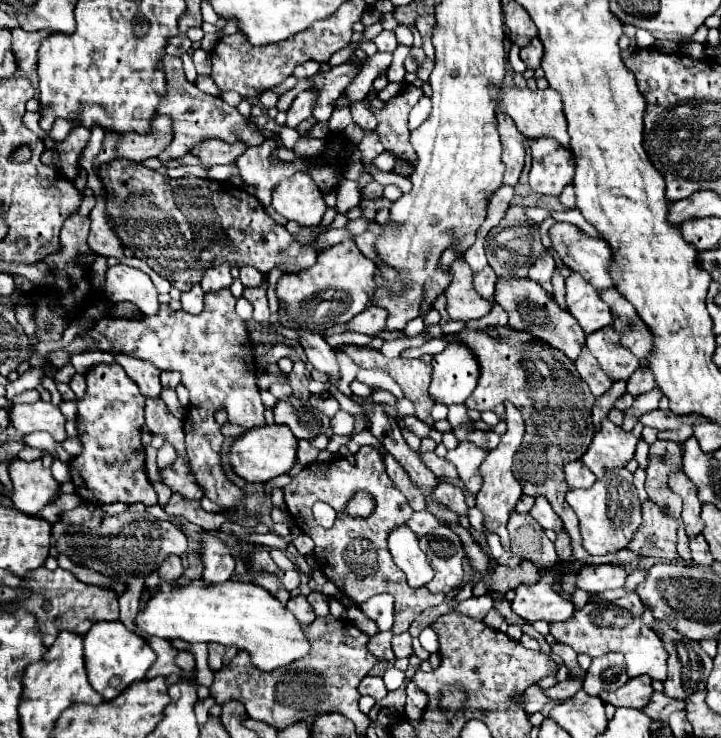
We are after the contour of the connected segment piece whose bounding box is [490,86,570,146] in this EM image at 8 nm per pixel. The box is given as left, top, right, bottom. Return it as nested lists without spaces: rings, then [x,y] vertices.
[[[490,86],[490,96],[498,102],[498,110],[508,114],[516,128],[526,136],[526,138],[540,138],[542,134],[550,134],[552,138],[556,138],[562,146],[570,146],[570,138],[568,138],[568,130],[566,130],[566,118],[562,112],[562,100],[558,98],[558,94],[552,88],[546,90],[518,90],[518,88],[496,88]]]

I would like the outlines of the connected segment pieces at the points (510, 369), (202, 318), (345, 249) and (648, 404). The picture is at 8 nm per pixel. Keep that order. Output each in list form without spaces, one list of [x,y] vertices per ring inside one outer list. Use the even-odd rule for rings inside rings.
[[[496,328],[500,338],[492,338],[482,330],[464,330],[456,342],[462,342],[470,346],[480,364],[480,380],[472,396],[466,400],[466,406],[478,410],[478,412],[492,411],[498,414],[500,420],[505,420],[505,402],[512,402],[524,422],[526,422],[526,436],[520,450],[514,454],[512,472],[514,478],[520,478],[522,490],[528,496],[544,494],[548,502],[552,504],[554,512],[564,522],[564,528],[572,536],[572,556],[576,560],[584,560],[590,566],[601,564],[614,564],[625,566],[640,559],[642,556],[627,548],[616,553],[608,553],[603,556],[590,556],[582,550],[582,538],[578,534],[578,520],[574,510],[564,500],[568,492],[568,484],[564,478],[564,464],[568,460],[582,458],[582,454],[590,448],[594,438],[594,424],[592,424],[592,406],[594,396],[586,388],[586,382],[578,378],[578,370],[574,362],[570,362],[560,350],[554,350],[552,346],[546,346],[544,342],[538,342],[530,338],[526,332],[518,332],[512,328]],[[522,340],[522,342],[516,342]],[[564,446],[576,446],[576,450],[568,450]],[[524,466],[532,466],[534,474],[532,478],[526,476]]]
[[[228,288],[206,294],[204,312],[200,314],[186,314],[186,312],[174,312],[168,304],[160,304],[158,312],[152,316],[138,316],[138,318],[114,318],[104,316],[100,318],[90,330],[84,332],[84,336],[92,338],[96,342],[96,350],[110,352],[110,354],[128,354],[140,360],[146,360],[154,364],[158,370],[176,370],[182,376],[182,384],[190,392],[190,404],[188,414],[184,422],[186,432],[186,450],[190,468],[196,476],[196,482],[202,486],[204,496],[208,496],[212,502],[224,506],[224,508],[236,508],[238,502],[244,498],[242,490],[232,486],[228,478],[224,476],[220,468],[220,448],[224,442],[224,436],[220,434],[220,424],[214,420],[216,408],[220,404],[226,406],[228,422],[245,427],[247,430],[266,424],[264,418],[265,407],[260,400],[260,390],[256,388],[256,360],[252,356],[252,340],[248,336],[248,330],[244,326],[244,320],[234,312],[236,298]]]
[[[342,240],[318,254],[316,264],[302,274],[284,274],[278,280],[278,302],[286,308],[286,314],[294,318],[294,322],[302,324],[302,328],[310,328],[318,334],[324,334],[326,328],[334,324],[348,322],[354,314],[360,314],[368,306],[366,288],[374,286],[372,274],[376,270],[374,260],[366,258],[354,244],[354,240]]]
[[[654,388],[654,390],[650,390],[650,392],[644,392],[644,394],[636,396],[632,408],[626,410],[626,416],[624,416],[624,424],[622,424],[622,428],[624,428],[624,430],[632,430],[642,414],[656,410],[656,408],[658,408],[658,402],[660,402],[660,396],[662,396],[662,394],[660,394],[658,388]]]

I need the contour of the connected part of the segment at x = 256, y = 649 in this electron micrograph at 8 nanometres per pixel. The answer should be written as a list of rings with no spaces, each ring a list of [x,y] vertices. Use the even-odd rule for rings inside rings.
[[[202,580],[192,582],[190,586],[176,588],[170,582],[164,582],[162,588],[152,592],[146,610],[138,612],[136,618],[138,630],[160,636],[166,640],[182,638],[186,642],[218,642],[224,646],[234,646],[238,650],[244,650],[250,654],[250,664],[262,672],[272,672],[280,666],[286,666],[294,660],[300,660],[310,652],[310,642],[300,626],[300,622],[294,618],[294,614],[282,606],[268,590],[264,590],[258,584],[252,582],[226,582],[222,586],[202,586]]]

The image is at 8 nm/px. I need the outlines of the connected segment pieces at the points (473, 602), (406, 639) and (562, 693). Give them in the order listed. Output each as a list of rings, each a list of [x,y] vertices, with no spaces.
[[[484,594],[484,596],[470,596],[470,598],[466,598],[466,600],[462,600],[462,602],[458,604],[456,612],[464,614],[464,616],[470,616],[470,618],[474,618],[474,620],[484,620],[486,612],[488,612],[492,606],[494,606],[494,602],[492,602],[492,598],[486,596],[486,594]]]
[[[402,632],[402,634],[394,634],[392,636],[392,650],[396,654],[396,658],[410,658],[414,654],[412,650],[412,636],[408,632]]]
[[[562,680],[562,682],[558,682],[556,686],[548,688],[548,690],[546,690],[546,696],[552,698],[552,700],[564,702],[564,700],[572,698],[572,694],[578,692],[580,688],[582,688],[582,680]]]

